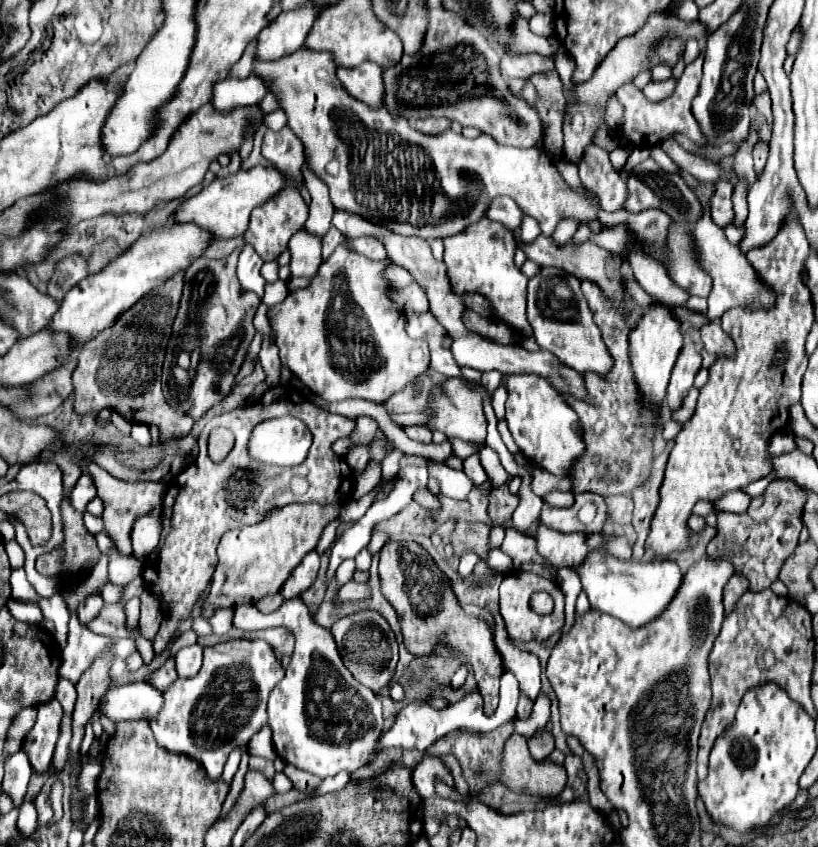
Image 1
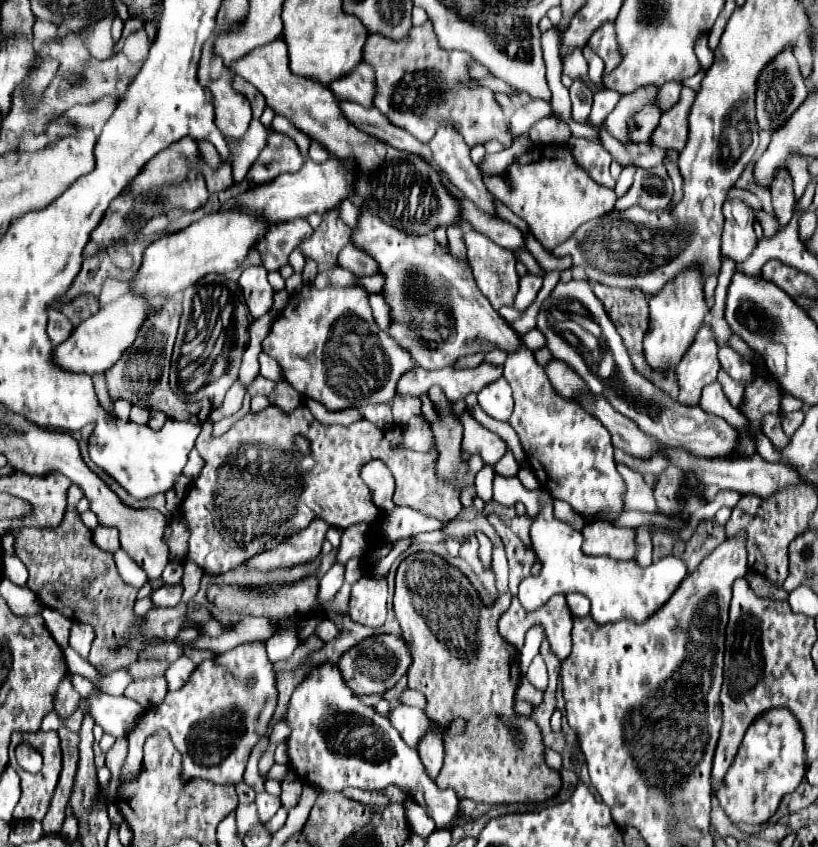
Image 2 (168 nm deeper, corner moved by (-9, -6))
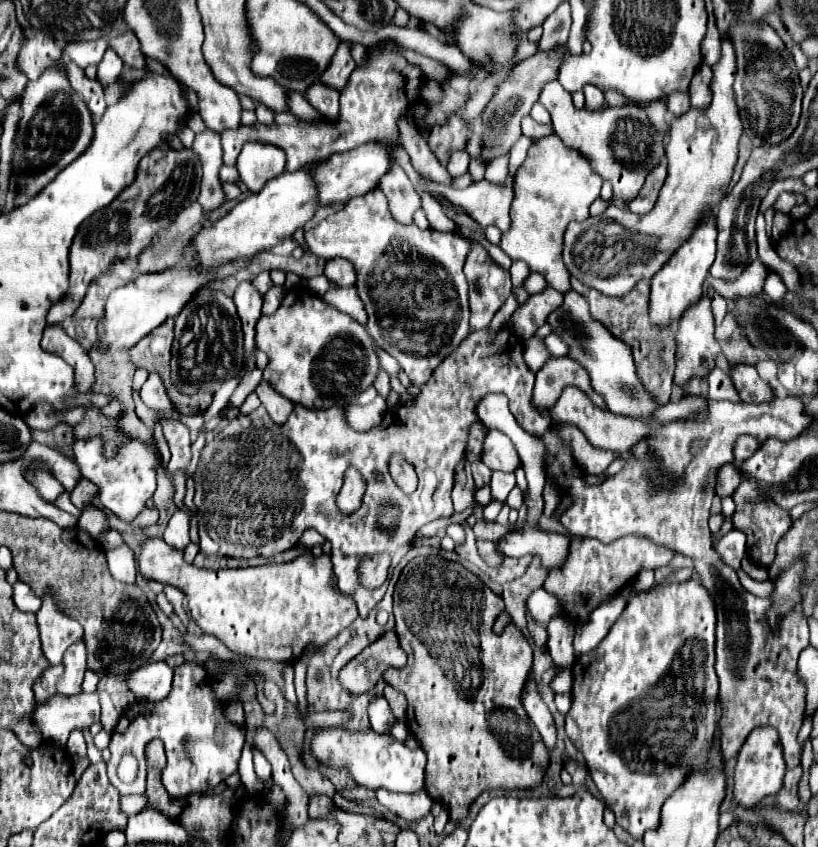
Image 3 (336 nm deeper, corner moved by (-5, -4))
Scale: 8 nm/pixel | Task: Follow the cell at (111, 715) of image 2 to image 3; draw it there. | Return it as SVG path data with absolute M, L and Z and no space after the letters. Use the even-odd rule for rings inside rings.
M81 693L73 697L53 695L31 713L33 725L41 731L45 743L65 747L73 729L85 729L99 721L99 695Z

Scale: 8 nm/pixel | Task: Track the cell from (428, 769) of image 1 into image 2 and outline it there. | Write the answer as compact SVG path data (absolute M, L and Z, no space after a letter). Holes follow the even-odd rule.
M431 553L431 557L407 557L407 559L401 561L401 565L399 565L399 569L397 569L397 577L395 577L393 611L395 611L395 617L397 617L399 625L401 625L401 629L403 629L403 639L405 639L405 643L407 643L407 647L409 647L409 651L411 651L411 659L413 659L413 663L411 663L411 667L409 667L409 673L407 673L407 675L409 675L409 689L421 691L421 693L427 697L425 713L427 713L431 719L435 719L435 721L439 721L439 723L443 723L443 725L447 725L447 721L451 721L451 717L467 717L467 721L469 721L465 733L461 733L459 737L445 737L445 763L443 763L443 769L441 769L441 773L437 775L435 783L437 783L441 789L453 789L459 799L473 799L473 801L477 801L477 803L545 803L545 801L557 797L557 793L559 793L561 787L563 787L563 779L561 779L561 773L559 773L559 771L547 767L545 761L543 761L543 749L545 749L545 745L543 745L543 741L541 741L541 731L539 731L539 727L537 727L529 717L519 717L519 715L515 715L515 711L513 711L513 703L515 703L513 697L515 697L515 689L517 689L519 677L521 677L521 675L519 675L519 651L517 651L511 643L503 641L503 637L501 637L499 631L497 631L497 621L499 621L501 613L509 607L509 599L511 599L511 595L507 593L507 595L501 595L501 597L495 601L495 607L493 607L493 609L495 609L495 619L493 619L493 609L491 609L491 607L485 607L485 605L481 603L479 593L473 589L473 585L469 583L469 579L467 579L459 569L447 565L439 555Z

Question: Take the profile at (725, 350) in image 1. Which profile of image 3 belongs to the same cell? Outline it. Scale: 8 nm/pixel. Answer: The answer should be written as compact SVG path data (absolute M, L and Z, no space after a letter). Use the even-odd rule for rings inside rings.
M737 365L729 371L733 385L745 403L769 403L775 399L775 391L759 377L751 365Z

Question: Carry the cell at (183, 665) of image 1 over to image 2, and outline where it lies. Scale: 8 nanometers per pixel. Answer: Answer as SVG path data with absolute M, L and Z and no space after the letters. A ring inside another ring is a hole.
M179 657L175 663L171 663L171 667L167 669L165 677L167 677L167 683L169 683L169 691L175 691L179 687L183 687L183 683L189 681L189 675L195 671L195 663L189 659L189 657Z

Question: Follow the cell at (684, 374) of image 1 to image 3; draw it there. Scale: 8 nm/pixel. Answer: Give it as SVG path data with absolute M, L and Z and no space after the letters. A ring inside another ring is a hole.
M707 295L687 307L687 311L679 319L679 331L677 331L677 369L675 369L675 383L685 383L691 375L703 375L707 377L709 369L715 367L715 353L719 351L719 343L713 337L713 313L711 313L711 301Z

